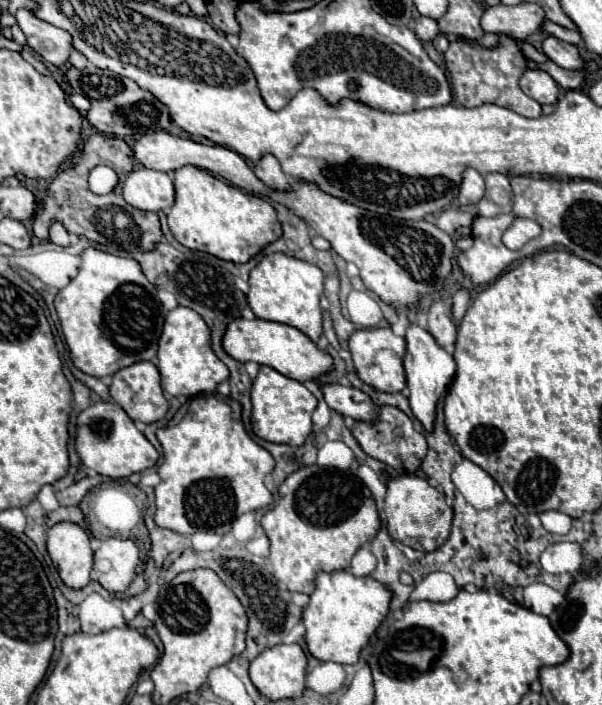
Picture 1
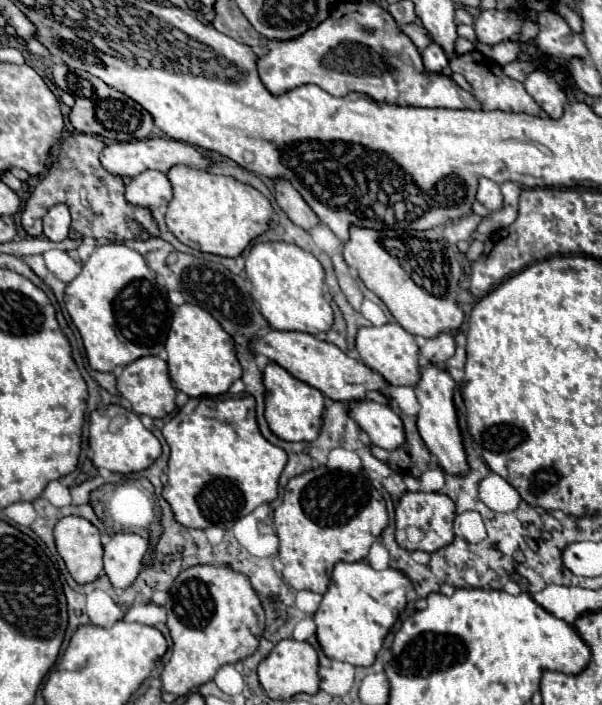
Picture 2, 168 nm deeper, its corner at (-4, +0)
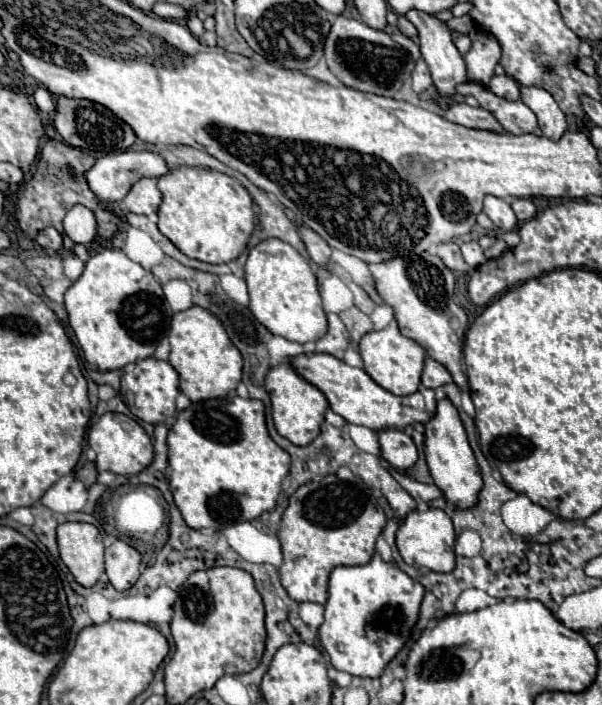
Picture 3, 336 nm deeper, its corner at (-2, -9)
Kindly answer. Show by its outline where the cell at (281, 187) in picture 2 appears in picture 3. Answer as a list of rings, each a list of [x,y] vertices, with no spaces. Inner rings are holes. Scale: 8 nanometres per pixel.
[[[302,223],[298,225],[298,235],[300,235],[300,239],[304,241],[310,259],[316,261],[318,265],[328,265],[330,253],[332,253],[332,249],[328,247],[328,243],[326,243],[316,231],[312,231],[310,227],[306,227],[306,225],[302,225]]]

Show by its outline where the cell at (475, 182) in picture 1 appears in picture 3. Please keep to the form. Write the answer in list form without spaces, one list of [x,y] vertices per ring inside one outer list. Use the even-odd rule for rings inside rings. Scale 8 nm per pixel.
[[[486,195],[486,199],[484,199],[484,213],[492,219],[492,223],[494,223],[496,229],[510,231],[510,229],[518,227],[518,219],[516,219],[510,203],[504,201],[504,199]]]

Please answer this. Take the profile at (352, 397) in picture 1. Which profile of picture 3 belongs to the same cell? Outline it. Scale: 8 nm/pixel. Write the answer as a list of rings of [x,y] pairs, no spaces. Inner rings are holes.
[[[382,429],[378,431],[378,443],[382,459],[386,459],[396,469],[408,469],[416,463],[416,445],[414,441],[400,429]]]

